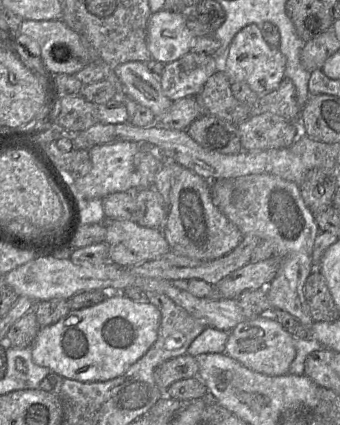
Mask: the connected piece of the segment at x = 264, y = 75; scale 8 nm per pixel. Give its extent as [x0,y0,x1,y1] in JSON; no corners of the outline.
[221,24,286,96]

